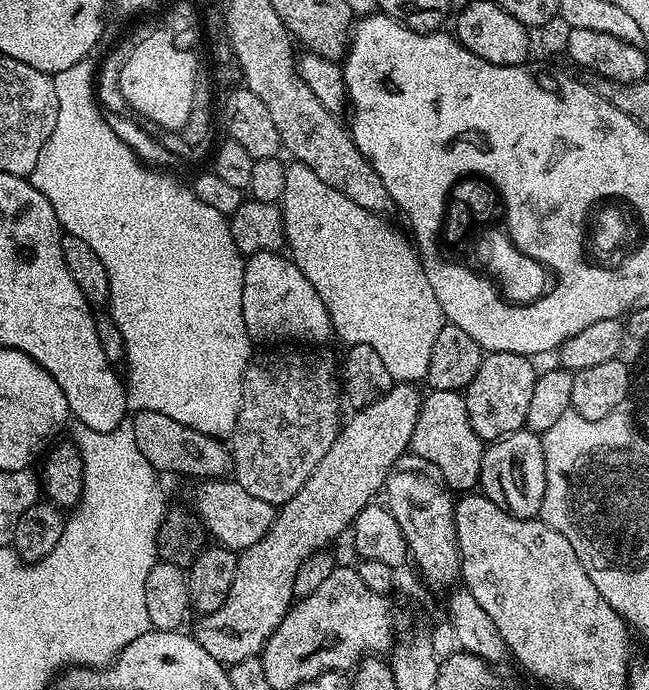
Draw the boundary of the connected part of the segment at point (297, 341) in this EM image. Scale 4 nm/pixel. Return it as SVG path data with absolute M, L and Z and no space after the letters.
M259 252L247 257L242 278L242 318L253 341L285 340L288 346L324 344L333 339L332 323L318 290L310 286L306 274L287 255Z

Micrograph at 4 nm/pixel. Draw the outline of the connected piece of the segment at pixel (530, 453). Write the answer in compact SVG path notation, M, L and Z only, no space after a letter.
M521 430L493 440L484 449L480 467L479 491L514 518L534 520L539 517L546 498L546 458L544 441L535 432Z

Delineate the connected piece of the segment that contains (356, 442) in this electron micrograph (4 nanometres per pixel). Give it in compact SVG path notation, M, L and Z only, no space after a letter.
M396 382L386 394L370 402L365 408L355 409L352 417L343 421L337 431L330 450L326 450L326 458L314 466L314 474L302 486L290 503L279 505L276 520L270 530L254 546L243 549L236 558L234 586L230 586L230 594L218 610L201 615L196 624L194 635L198 646L210 654L218 663L231 666L259 657L264 651L264 644L274 634L274 630L282 622L289 608L294 603L294 580L298 578L298 570L317 552L327 549L340 535L347 533L358 514L365 506L373 503L381 495L386 478L398 462L398 458L411 449L414 422L418 422L422 392L412 382Z

